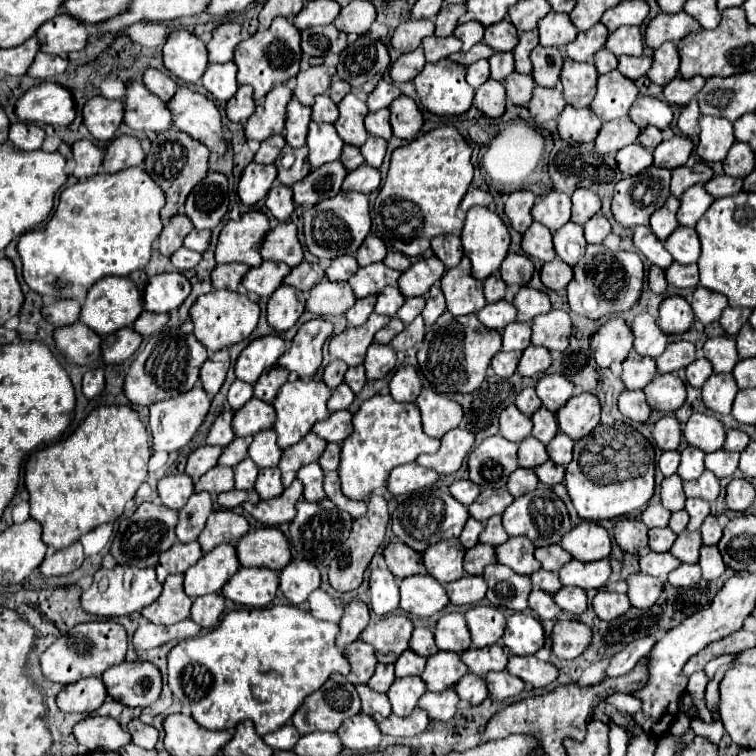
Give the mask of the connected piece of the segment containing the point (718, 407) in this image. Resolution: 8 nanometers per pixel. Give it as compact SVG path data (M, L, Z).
M714 373L702 387L702 401L708 409L720 415L728 415L732 411L736 393L738 393L738 385L732 373L726 373L726 375Z

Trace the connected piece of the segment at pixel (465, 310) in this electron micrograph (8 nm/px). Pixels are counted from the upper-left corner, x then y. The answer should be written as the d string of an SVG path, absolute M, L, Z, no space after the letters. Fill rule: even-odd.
M462 259L458 267L448 269L442 277L442 291L446 295L448 311L454 315L478 313L484 305L482 281L474 279L470 273L470 259Z

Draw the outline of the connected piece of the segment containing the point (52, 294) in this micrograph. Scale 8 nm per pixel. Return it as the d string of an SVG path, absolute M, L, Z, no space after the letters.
M128 167L118 173L102 173L88 177L86 181L78 181L68 187L60 195L58 209L50 217L50 221L34 231L28 231L18 241L18 253L22 259L22 275L24 281L40 295L46 295L54 301L58 299L78 299L84 301L88 289L102 277L118 275L128 277L134 271L140 271L150 261L152 241L162 231L160 209L164 207L164 195L158 183L146 175L140 167Z

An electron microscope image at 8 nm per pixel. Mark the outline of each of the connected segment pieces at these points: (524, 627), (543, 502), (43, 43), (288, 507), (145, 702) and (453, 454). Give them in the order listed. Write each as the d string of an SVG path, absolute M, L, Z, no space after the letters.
M514 613L508 617L502 641L512 655L534 655L546 643L542 623L528 613Z
M538 487L530 493L514 499L514 503L504 511L502 523L504 523L504 529L510 535L526 535L536 547L560 543L562 535L572 529L566 505L562 503L562 499L550 487Z
M60 13L38 27L36 39L40 41L40 51L64 57L86 45L88 31L86 25L72 19L68 13Z
M294 479L294 483L276 499L258 501L256 505L244 503L244 511L248 511L262 525L282 525L290 523L296 515L296 501L302 497L302 483Z
M120 663L102 675L108 695L126 707L150 707L162 693L162 673L152 663Z
M452 429L442 437L442 447L434 455L420 455L416 461L440 475L452 475L460 469L464 457L474 445L474 435L466 429Z

